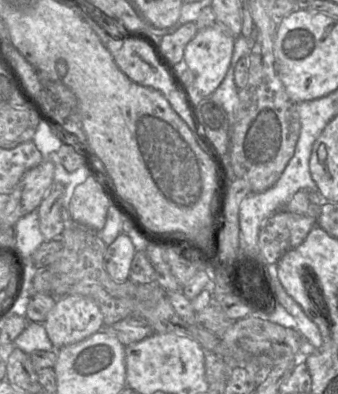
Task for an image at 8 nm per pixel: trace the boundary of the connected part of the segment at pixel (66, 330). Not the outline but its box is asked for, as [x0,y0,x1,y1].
[43,295,104,349]

